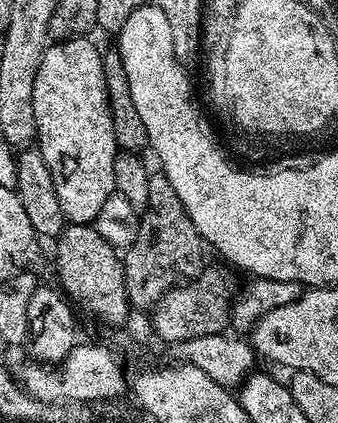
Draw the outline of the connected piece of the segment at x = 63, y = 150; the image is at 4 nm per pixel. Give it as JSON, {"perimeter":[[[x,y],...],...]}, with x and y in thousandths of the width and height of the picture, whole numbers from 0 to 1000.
{"perimeter":[[[260,85],[216,87],[207,97],[148,104],[109,161],[98,227],[109,293],[104,343],[121,355],[127,385],[139,385],[139,404],[151,404],[163,461],[175,461],[192,520],[222,532],[284,525],[305,480],[317,480],[317,470],[340,454],[340,376],[352,359],[328,291],[317,196],[299,147],[305,125],[263,95]]]}

